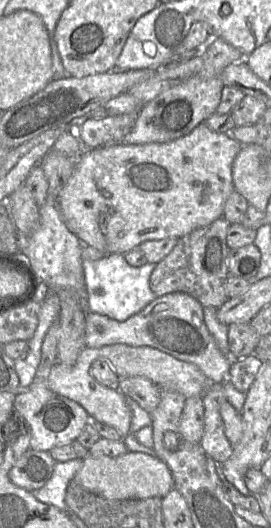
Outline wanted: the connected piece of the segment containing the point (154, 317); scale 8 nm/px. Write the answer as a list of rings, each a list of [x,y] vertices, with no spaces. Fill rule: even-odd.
[[[181,292],[157,297],[143,310],[124,322],[87,312],[85,316],[85,345],[87,348],[100,348],[114,344],[156,348],[181,361],[196,365],[205,374],[209,384],[224,383],[228,380],[233,359],[230,355],[223,354],[218,348],[204,323],[203,314],[203,307],[200,302]]]

